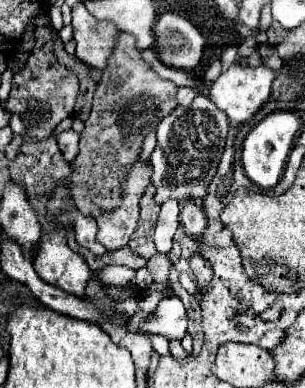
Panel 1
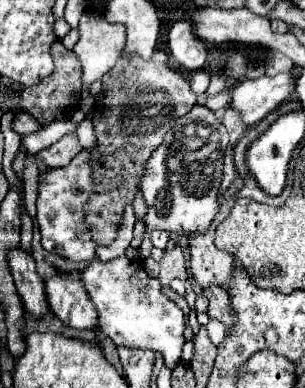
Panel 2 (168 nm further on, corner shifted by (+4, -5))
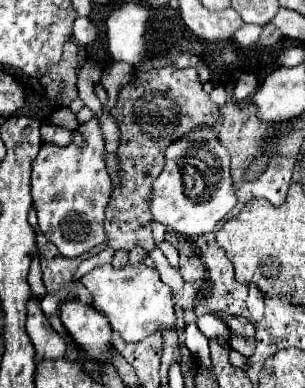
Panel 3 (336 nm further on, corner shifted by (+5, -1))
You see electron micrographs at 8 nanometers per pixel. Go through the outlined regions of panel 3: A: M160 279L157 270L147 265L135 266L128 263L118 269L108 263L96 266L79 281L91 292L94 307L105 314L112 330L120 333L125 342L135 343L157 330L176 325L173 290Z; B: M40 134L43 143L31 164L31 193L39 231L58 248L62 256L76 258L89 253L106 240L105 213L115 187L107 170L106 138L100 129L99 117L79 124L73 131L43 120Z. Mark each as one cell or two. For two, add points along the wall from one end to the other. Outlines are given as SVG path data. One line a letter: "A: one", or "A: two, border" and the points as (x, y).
A: one
B: two, border (72, 131), (70, 140), (66, 145), (58, 145), (48, 141), (43, 142)

